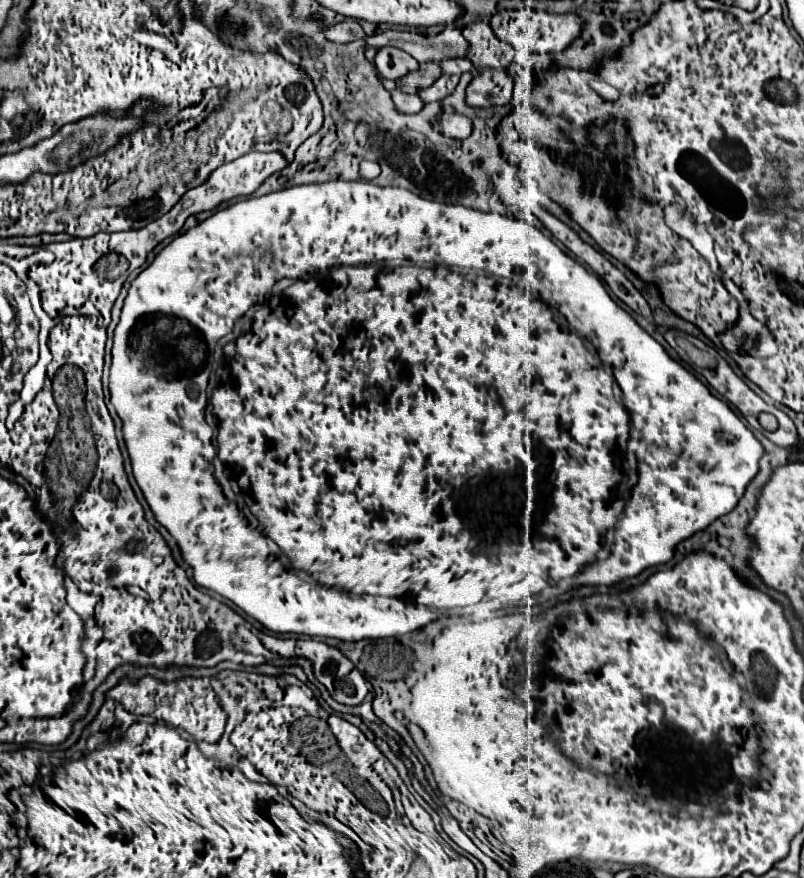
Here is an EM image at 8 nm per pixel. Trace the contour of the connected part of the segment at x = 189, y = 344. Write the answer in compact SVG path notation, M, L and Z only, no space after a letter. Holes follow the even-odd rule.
M513 162L510 163L516 168L522 167L522 177L519 177L517 185L504 185L503 204L507 206L507 214L499 214L499 212L480 212L479 210L465 208L465 206L457 206L457 204L439 204L439 202L433 202L433 200L417 198L413 192L401 190L401 188L379 188L379 186L369 184L369 182L363 182L363 180L357 180L357 182L341 182L341 180L335 180L335 182L323 182L323 184L295 186L295 188L285 188L285 190L279 190L279 192L271 192L271 194L261 196L261 198L247 198L247 200L241 200L241 202L237 202L237 204L233 204L233 206L229 206L229 208L225 208L225 210L215 212L215 214L209 216L207 220L199 222L199 226L189 228L185 234L179 234L177 238L173 238L173 242L167 244L167 246L155 256L155 260L153 260L153 262L151 262L151 264L149 264L149 266L147 266L147 268L145 268L145 270L133 280L133 282L131 282L129 294L127 294L125 304L123 304L121 322L119 322L117 328L115 328L113 364L111 364L111 376L109 376L109 390L111 390L111 404L115 406L119 418L123 420L123 436L125 436L127 452L129 452L129 458L131 458L133 476L135 476L137 484L141 486L141 490L143 490L143 494L145 494L145 500L147 500L147 504L151 506L151 510L153 510L157 522L163 524L163 526L171 532L171 536L177 540L179 550L181 550L185 562L187 562L189 568L193 570L193 580L195 580L199 586L203 586L203 588L207 588L207 590L213 590L213 592L221 594L223 598L231 600L233 604L237 604L245 614L249 614L251 618L259 620L267 630L271 630L271 632L279 632L279 634L293 632L293 634L325 636L325 638L339 638L339 640L387 638L387 636L407 634L407 632L413 632L413 630L417 630L417 628L423 628L425 624L429 624L431 620L439 618L439 616L441 616L445 610L449 610L449 608L469 606L469 604L475 604L475 602L483 600L483 596L485 596L487 592L496 592L498 594L498 601L502 601L502 604L500 605L501 608L520 606L518 604L531 606L531 604L533 604L533 596L539 594L547 584L555 584L555 582L559 582L561 578L569 578L569 576L573 576L577 570L579 570L579 574L577 574L579 580L577 580L575 584L605 584L605 586L611 586L611 584L615 584L615 582L623 580L623 578L637 576L643 568L649 568L649 566L657 566L657 564L667 562L667 560L673 556L673 548L675 548L677 542L681 542L681 540L693 536L695 532L707 528L707 526L709 526L713 520L717 520L719 516L731 512L731 510L737 506L739 498L745 494L747 484L757 476L757 472L759 472L759 460L761 460L761 456L765 454L763 444L761 444L761 442L753 436L753 432L751 432L751 430L749 430L749 428L747 428L747 426L745 426L745 424L733 414L733 412L731 412L731 408L729 408L727 402L723 402L723 400L719 400L717 396L713 396L713 394L709 392L709 388L707 388L699 378L695 378L689 370L685 370L677 360L673 360L673 358L665 352L665 348L663 348L659 342L655 342L655 340L653 340L653 338L651 338L651 336L649 336L649 334L647 334L647 332L645 332L645 330L643 330L643 328L641 328L641 326L629 316L629 312L625 312L623 308L619 308L619 306L609 298L605 286L601 284L601 280L599 280L597 276L593 276L585 266L581 266L577 260L569 258L563 250L559 250L559 248L557 248L547 236L541 234L541 230L537 230L535 226L531 226L530 215L537 218L537 216L533 214L533 210L535 210L535 208L542 208L540 204L541 196L546 195L549 199L553 199L549 196L549 184L547 184L545 180L541 182L541 178L539 178L539 166L537 166L535 162L529 162L525 168L523 168L523 166L517 166L517 164L513 164ZM281 278L295 278L297 282L281 294L281 298L279 298L279 306L275 306L273 310L267 308L267 306L261 306L261 308L253 314L251 330L247 330L245 334L241 334L241 338L237 338L235 342L229 342L229 344L223 348L223 360L221 360L221 364L219 364L219 368L217 368L217 374L221 374L221 376L219 376L221 390L213 390L213 396L211 396L213 414L219 418L219 434L217 434L217 448L215 448L215 446L213 446L213 428L205 422L207 384L209 384L209 376L211 376L211 372L213 372L213 352L215 352L219 340L221 340L223 336L227 336L227 334L233 332L235 322L239 322L251 306L261 304L261 302L270 299L273 284L279 282ZM501 286L503 286L503 318L499 318L499 324L497 324L497 302L499 302ZM577 330L579 330L579 334L583 334L583 336L593 344L593 348L595 348L597 353L595 356L593 356L593 352L589 350L591 344L589 344L587 340L583 340L583 338L577 334ZM614 382L617 383L622 392L622 395L619 397L614 394ZM629 440L629 446L635 450L635 456L637 456L637 484L633 486L631 502L625 506L625 518L623 518L621 522L617 522L617 518L619 518L619 514L621 514L621 498L619 498L619 496L621 496L621 488L619 488L619 484L621 484L621 480L623 480L623 450L625 450L625 444L627 444ZM217 450L221 452L221 460L223 460L223 462L229 466L229 470L231 470L231 486L233 486L233 490L235 490L235 492L245 492L245 504L249 506L251 514L257 518L259 528L261 528L263 532L257 530L257 528L253 528L251 522L249 522L249 518L243 514L243 510L241 510L235 502L227 500L225 494L223 494L223 490L219 488L219 484L217 484L217 480L215 480L215 474L213 474L213 468L215 468L215 466L213 466L213 458L215 458ZM615 522L617 522L615 544L611 546L611 554L609 554L609 558L605 558L605 560L595 560L595 558L591 558L591 556L595 556L595 552L597 552L597 546L599 546L599 542L601 542L603 532L609 530L609 528L613 528ZM581 560L595 560L595 562L591 562L591 570L581 570L581 568L583 568L583 566L581 566ZM293 568L309 572L307 573L308 576L304 579L301 578L299 574L293 572Z

